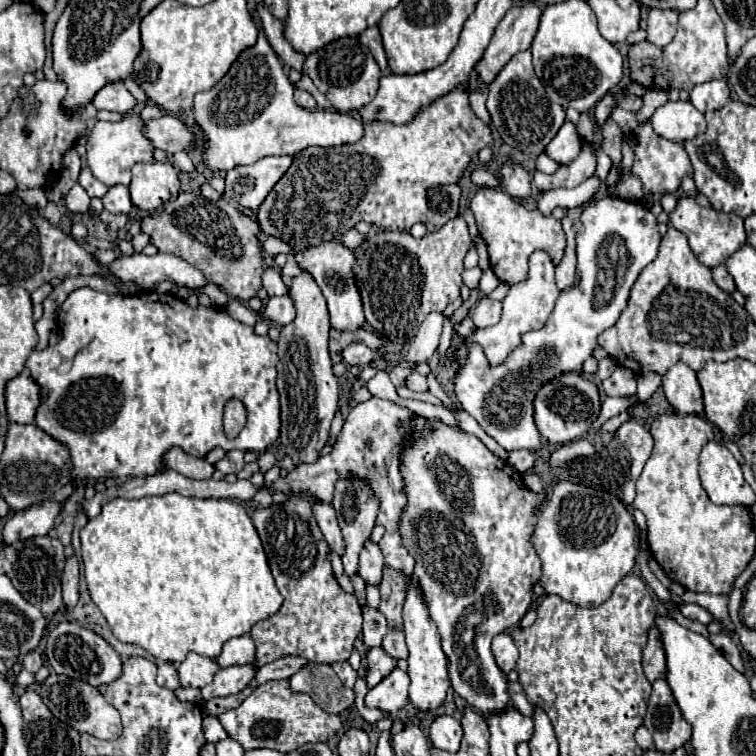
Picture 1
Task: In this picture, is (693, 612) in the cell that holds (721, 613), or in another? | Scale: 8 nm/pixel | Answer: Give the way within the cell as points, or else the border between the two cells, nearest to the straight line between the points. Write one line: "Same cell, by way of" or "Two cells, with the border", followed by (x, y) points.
Two cells, with the border (678, 606), (684, 604), (700, 605), (701, 607), (708, 609), (714, 615), (715, 619)

